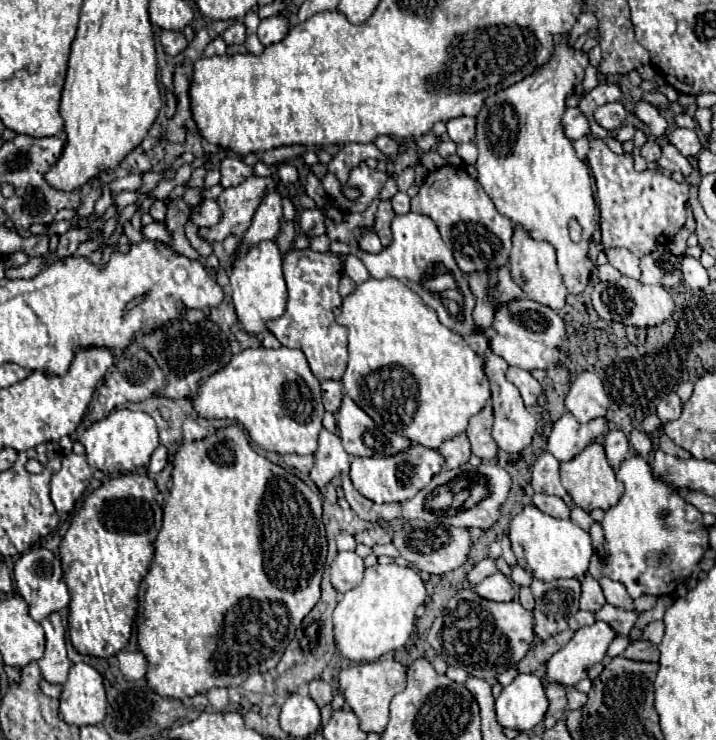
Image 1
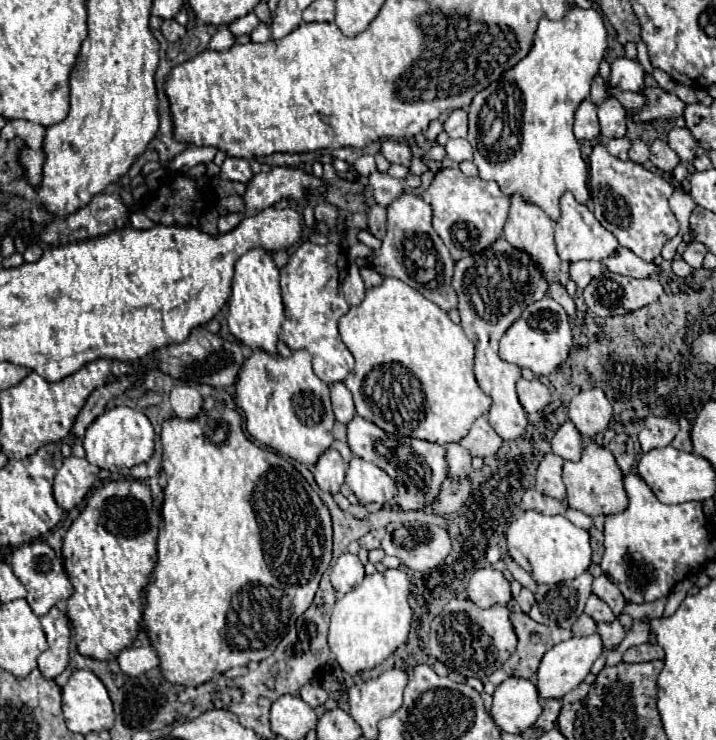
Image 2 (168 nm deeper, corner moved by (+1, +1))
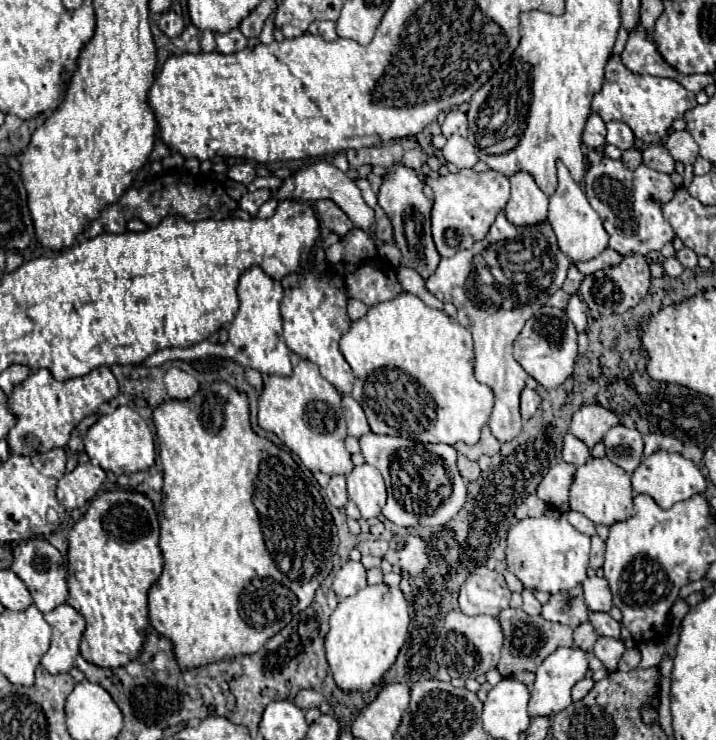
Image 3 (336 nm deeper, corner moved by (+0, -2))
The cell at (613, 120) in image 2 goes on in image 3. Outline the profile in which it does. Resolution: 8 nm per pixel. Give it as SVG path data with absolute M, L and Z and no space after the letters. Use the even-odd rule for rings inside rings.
M608 122L606 124L608 134L606 134L606 142L620 148L622 152L634 146L634 132L630 130L628 124L624 122Z

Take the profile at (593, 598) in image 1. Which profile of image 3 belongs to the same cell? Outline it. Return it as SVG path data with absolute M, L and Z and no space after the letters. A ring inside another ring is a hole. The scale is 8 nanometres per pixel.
M590 612L588 620L592 622L598 636L620 638L620 622L610 618L610 614L606 614L606 612Z

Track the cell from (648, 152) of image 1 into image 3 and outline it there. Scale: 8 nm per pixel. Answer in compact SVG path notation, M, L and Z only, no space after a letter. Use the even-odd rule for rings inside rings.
M636 148L624 150L624 152L622 152L622 162L626 164L628 170L636 170L636 168L642 164L642 154L640 154Z

